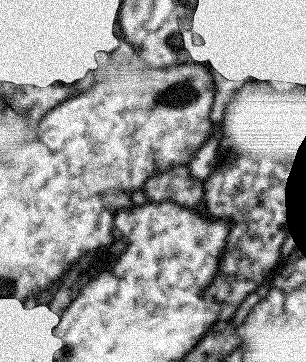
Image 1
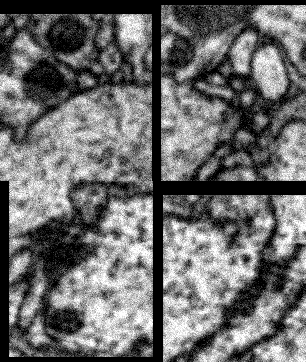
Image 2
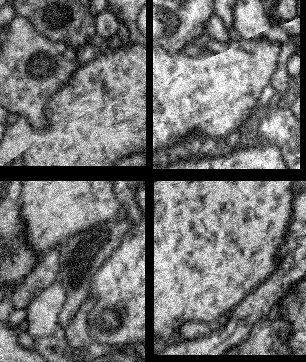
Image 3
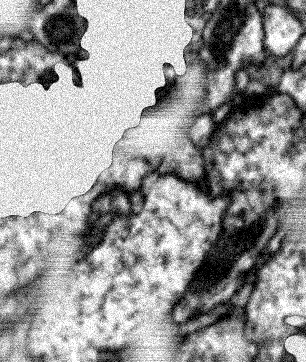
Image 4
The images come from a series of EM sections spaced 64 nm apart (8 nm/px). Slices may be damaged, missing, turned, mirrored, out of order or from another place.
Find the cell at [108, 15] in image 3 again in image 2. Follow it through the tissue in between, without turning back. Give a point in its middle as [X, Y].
[111, 58]

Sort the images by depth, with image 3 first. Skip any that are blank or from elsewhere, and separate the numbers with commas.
3, 2, 1, 4

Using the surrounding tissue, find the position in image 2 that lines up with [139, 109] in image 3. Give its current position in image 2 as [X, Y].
[95, 152]

